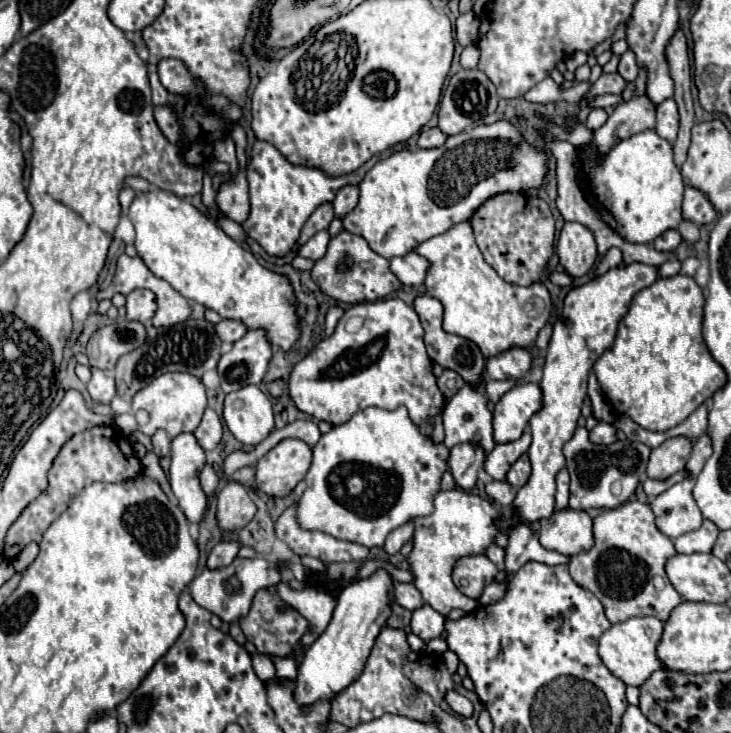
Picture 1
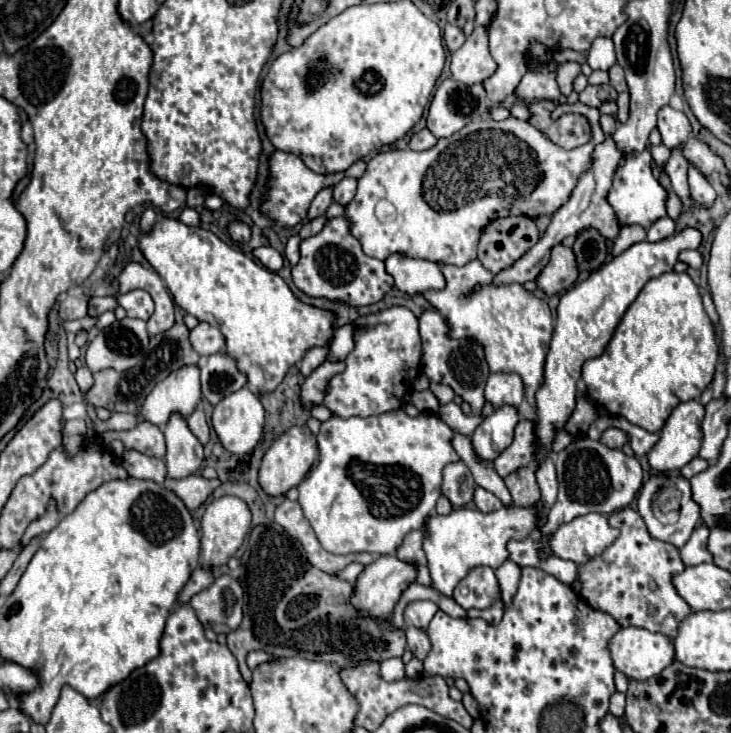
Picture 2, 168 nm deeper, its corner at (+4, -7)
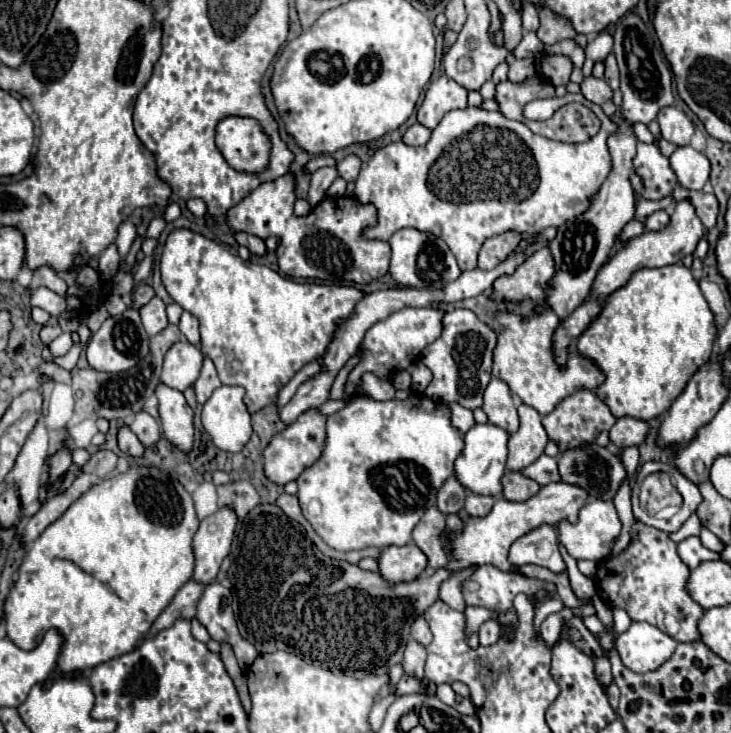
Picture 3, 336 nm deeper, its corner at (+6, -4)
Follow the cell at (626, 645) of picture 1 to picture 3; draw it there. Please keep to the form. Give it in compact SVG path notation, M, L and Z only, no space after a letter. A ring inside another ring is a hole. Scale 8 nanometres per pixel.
M631 622L631 626L617 636L615 648L621 662L633 672L651 672L663 666L675 652L677 642L647 622Z

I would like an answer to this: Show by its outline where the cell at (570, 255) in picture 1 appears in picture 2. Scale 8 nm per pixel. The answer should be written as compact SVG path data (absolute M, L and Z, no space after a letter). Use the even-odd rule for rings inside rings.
M555 245L551 249L551 257L547 267L539 273L539 279L535 281L537 287L551 295L557 295L561 291L567 291L577 279L577 265L575 265L575 255L571 253L569 247L565 245Z

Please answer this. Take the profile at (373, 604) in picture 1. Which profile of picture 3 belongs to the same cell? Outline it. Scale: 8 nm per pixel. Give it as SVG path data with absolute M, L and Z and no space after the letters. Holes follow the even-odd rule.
M415 544L387 546L381 550L377 564L379 564L379 574L385 582L399 584L415 580L425 570L427 558Z

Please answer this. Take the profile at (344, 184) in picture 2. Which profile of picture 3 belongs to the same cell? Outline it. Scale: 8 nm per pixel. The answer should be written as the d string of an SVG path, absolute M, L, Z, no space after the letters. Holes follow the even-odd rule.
M347 156L345 160L339 162L337 170L345 182L355 182L359 176L359 170L361 170L361 160L357 156Z

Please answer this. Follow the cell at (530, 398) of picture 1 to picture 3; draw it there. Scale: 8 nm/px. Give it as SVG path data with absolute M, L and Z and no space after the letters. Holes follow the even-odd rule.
M491 422L475 424L465 434L465 448L455 462L457 480L471 492L489 494L489 496L499 494L501 492L501 476L505 472L505 460L507 460L507 440L509 440L509 434L503 428L499 428Z

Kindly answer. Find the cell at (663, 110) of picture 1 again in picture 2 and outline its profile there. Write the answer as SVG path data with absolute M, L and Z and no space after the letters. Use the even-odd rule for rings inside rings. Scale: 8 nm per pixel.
M667 105L657 115L657 129L663 137L663 145L667 145L669 149L675 149L675 147L683 145L689 139L691 123L685 117L685 113L675 111Z

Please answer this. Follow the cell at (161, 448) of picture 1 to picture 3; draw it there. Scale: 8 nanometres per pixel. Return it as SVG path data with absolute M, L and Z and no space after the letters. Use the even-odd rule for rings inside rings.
M139 412L129 428L139 436L139 440L143 442L145 448L153 448L161 438L161 430L159 430L157 420L153 416L149 416L147 412Z

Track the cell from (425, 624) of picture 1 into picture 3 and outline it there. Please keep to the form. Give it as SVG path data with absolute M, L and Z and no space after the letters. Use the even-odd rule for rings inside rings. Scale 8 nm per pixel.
M409 640L407 648L405 648L405 658L403 658L403 666L405 666L405 674L411 674L415 678L423 678L423 666L425 666L425 646L419 644L417 640Z

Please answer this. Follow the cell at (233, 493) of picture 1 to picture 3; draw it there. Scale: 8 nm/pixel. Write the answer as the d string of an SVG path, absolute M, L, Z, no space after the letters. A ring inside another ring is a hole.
M229 506L219 508L213 516L201 522L193 538L193 552L195 552L193 580L203 584L211 584L215 580L223 558L231 550L235 526L237 526L237 514Z

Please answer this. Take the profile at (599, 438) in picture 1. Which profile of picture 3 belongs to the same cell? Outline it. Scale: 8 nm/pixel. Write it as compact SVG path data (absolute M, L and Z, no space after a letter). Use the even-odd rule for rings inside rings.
M625 416L613 424L613 428L609 430L609 438L617 450L625 450L627 446L639 446L645 440L647 430L649 430L647 422Z

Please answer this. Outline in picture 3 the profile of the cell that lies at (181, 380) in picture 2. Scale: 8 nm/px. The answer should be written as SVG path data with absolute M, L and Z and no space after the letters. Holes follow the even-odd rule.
M187 340L169 348L161 372L161 382L175 390L187 390L195 384L203 364L203 354L199 348L193 348Z

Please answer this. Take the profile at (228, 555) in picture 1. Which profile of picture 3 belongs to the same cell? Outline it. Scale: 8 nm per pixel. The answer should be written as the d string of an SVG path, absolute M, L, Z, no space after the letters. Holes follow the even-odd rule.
M189 580L187 584L183 584L179 588L179 592L175 594L175 598L171 600L171 604L153 622L151 634L157 634L161 628L169 628L169 624L173 624L173 620L177 620L177 618L193 618L195 604L201 598L203 590L205 590L205 584L195 582L195 580Z

